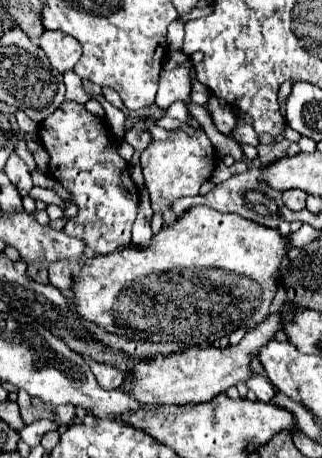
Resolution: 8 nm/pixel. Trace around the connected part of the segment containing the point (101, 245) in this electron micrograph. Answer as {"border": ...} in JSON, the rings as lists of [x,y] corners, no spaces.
{"border":[[[65,101],[53,115],[39,123],[37,135],[51,157],[47,173],[71,193],[79,209],[63,231],[83,239],[97,255],[127,247],[131,243],[131,225],[137,217],[139,191],[129,175],[127,161],[117,151],[117,141],[109,123],[103,117],[91,115],[81,103]]]}

